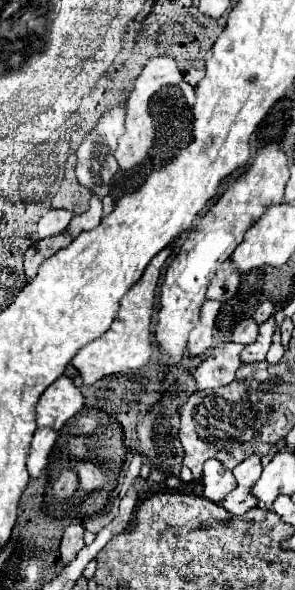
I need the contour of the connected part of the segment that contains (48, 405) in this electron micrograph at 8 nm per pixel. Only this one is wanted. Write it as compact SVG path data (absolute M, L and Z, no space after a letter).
M64 374L56 382L52 382L40 396L36 408L36 424L38 428L60 430L82 408L84 408L84 396L80 388L74 386L72 378Z

